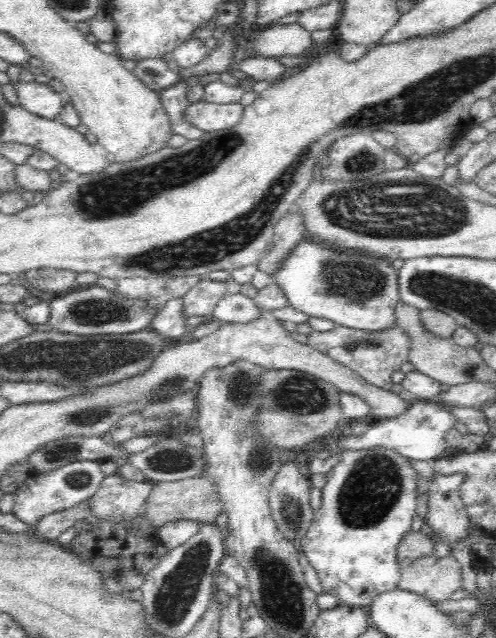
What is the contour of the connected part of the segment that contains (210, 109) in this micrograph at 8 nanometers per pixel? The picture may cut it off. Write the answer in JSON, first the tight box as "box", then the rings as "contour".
{"box":[184,100,244,133],"contour":[[[200,100],[190,103],[184,113],[191,126],[204,133],[210,133],[213,131],[221,132],[223,129],[235,126],[241,120],[243,111],[244,106],[241,106],[240,102],[215,104]]]}

